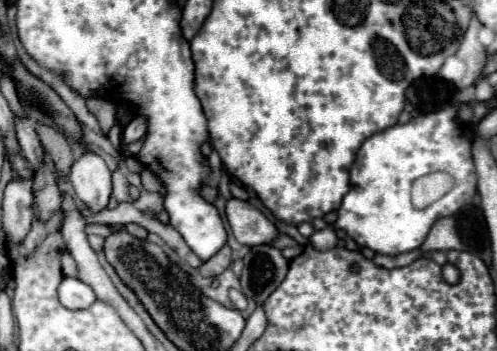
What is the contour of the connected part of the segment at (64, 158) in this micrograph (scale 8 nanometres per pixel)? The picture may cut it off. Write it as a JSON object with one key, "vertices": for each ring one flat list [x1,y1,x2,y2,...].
{"vertices":[[39,127,39,141,41,141,41,147,45,149,45,155,51,157,51,161,55,163,55,169,61,177,65,177,73,165,73,151,71,151,71,145,67,143,67,139,59,133,55,133,53,129,49,127]]}

